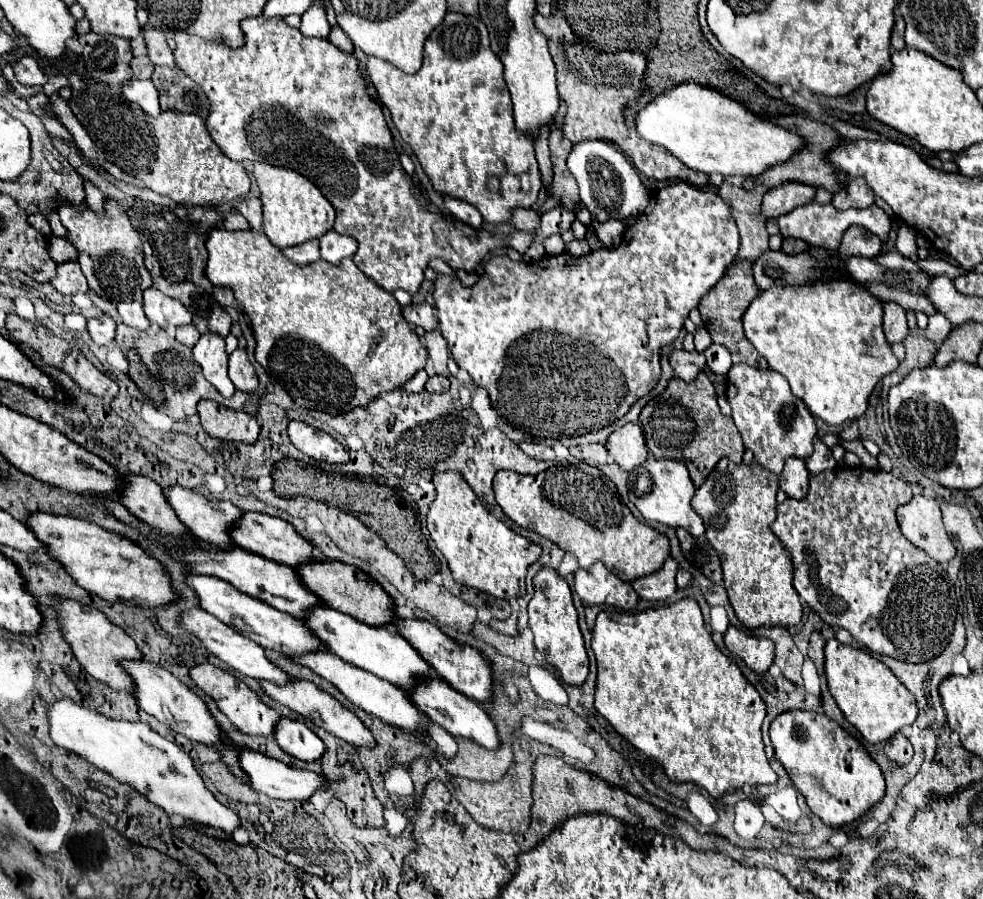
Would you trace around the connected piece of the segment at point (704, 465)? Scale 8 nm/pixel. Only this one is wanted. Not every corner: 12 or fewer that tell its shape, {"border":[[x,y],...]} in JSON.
{"border":[[704,372],[674,376],[642,408],[650,456],[684,462],[696,488],[740,432]]}

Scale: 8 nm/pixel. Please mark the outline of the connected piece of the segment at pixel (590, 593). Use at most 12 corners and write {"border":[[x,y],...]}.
{"border":[[596,562],[578,568],[574,590],[588,606],[630,612],[638,596],[628,582]]}

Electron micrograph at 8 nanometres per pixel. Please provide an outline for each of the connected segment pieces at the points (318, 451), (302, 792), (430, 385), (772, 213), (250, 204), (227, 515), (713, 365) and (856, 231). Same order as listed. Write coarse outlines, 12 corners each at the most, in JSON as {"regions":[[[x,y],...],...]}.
{"regions":[[[292,420],[292,444],[318,462],[344,464],[348,452],[330,434]],[[256,750],[238,764],[272,800],[308,800],[326,780]],[[432,376],[426,382],[428,392],[446,392],[450,382],[446,376]],[[798,182],[772,188],[762,198],[764,218],[806,204],[816,188]],[[246,198],[238,212],[252,230],[262,228],[262,204],[258,198]],[[182,486],[164,494],[194,536],[234,546],[226,536],[240,518],[230,502],[208,500]],[[710,344],[704,350],[714,374],[728,374],[732,366],[726,346]],[[850,226],[840,256],[880,254],[882,242],[862,226]]]}

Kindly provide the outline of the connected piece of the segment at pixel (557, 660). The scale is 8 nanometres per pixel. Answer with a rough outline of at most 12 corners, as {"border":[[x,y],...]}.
{"border":[[552,568],[528,604],[536,650],[566,684],[588,676],[570,586]]}

